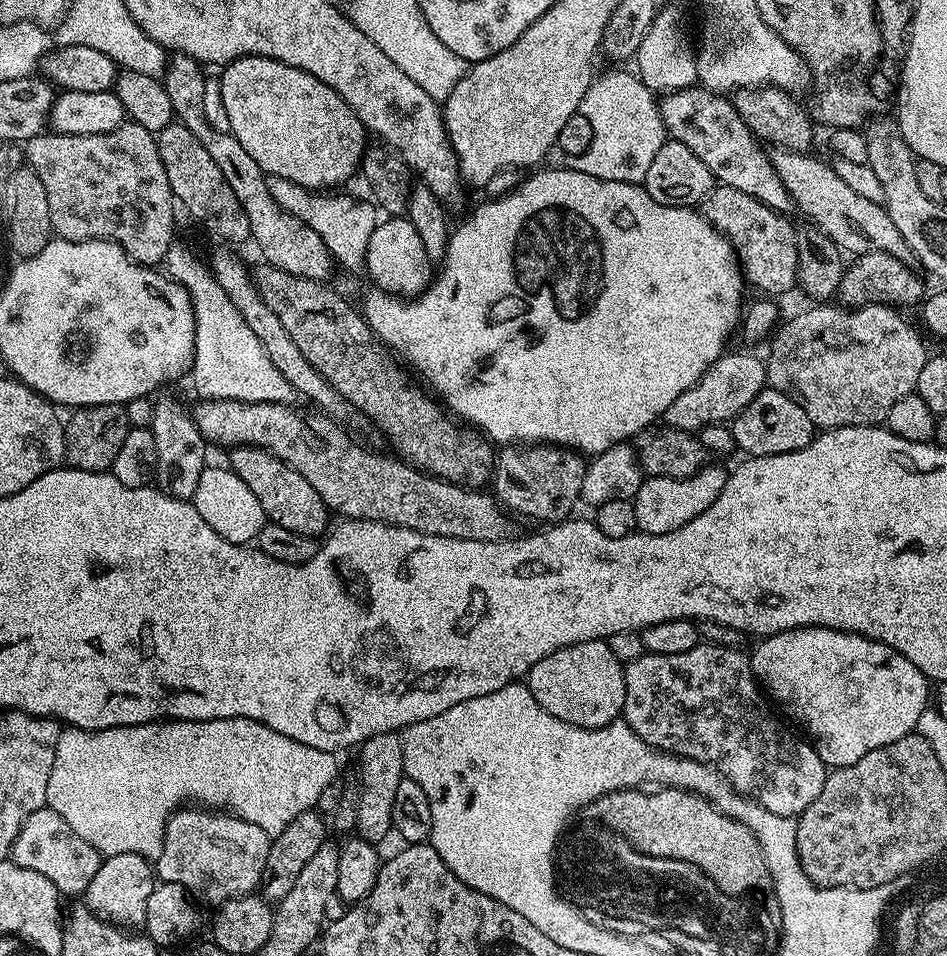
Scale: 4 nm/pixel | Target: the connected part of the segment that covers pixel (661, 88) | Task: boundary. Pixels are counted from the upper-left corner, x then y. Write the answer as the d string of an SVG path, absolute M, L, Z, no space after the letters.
M661 7L656 13L647 34L642 38L634 57L640 81L653 94L677 92L693 87L697 83L696 55L694 40L688 37L688 28L684 25L684 12L680 8Z

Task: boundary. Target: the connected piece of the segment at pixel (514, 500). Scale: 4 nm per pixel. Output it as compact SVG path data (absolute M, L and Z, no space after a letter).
M508 446L504 452L494 460L494 495L500 502L501 508L517 517L525 516L528 520L545 520L545 525L551 526L561 520L569 519L571 510L580 500L582 478L586 467L586 460L581 453L563 446Z

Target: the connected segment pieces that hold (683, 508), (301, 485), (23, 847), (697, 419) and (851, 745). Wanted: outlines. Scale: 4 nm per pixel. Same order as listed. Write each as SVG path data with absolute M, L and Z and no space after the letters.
M716 462L707 466L688 478L666 478L665 476L648 476L636 491L634 503L636 506L636 526L639 531L649 534L666 534L670 530L678 530L686 526L702 510L710 510L722 494L722 486L726 486L728 472L720 469Z
M237 444L227 455L226 464L233 477L255 494L260 509L271 523L286 526L298 534L313 538L323 537L329 531L330 509L322 502L318 490L314 490L314 486L310 486L310 482L306 482L306 478L302 478L298 470L294 470L266 449L249 444Z
M45 806L34 810L34 814L22 822L22 830L18 830L18 838L12 844L10 859L13 864L26 866L26 870L38 870L42 878L50 878L61 897L68 898L79 897L88 889L94 874L98 874L102 857L98 850L94 850L94 846L90 846L90 842L78 838L78 834L70 830L62 814Z
M725 351L724 355L719 356L709 368L702 374L702 378L694 386L690 386L690 390L686 390L682 394L678 394L678 398L674 398L674 402L668 408L666 413L667 427L677 428L678 430L686 430L687 432L699 433L701 428L705 428L708 424L723 424L735 420L736 415L746 406L750 406L750 402L754 402L754 398L766 387L766 364L763 359L760 360L756 356L751 356L748 352L732 352Z
M795 628L794 630L779 632L773 636L763 637L757 644L760 645L753 652L750 652L752 673L756 676L756 683L773 701L776 699L778 703L785 704L790 711L797 712L804 719L805 730L803 729L803 731L812 747L815 748L816 753L822 758L824 765L829 769L854 766L854 762L858 762L858 758L866 758L866 754L870 754L870 750L890 746L890 742L898 742L898 738L913 735L916 732L919 715L922 714L924 708L929 707L930 681L928 677L922 674L922 670L918 670L918 666L914 666L914 662L910 662L910 658L898 654L898 650L894 650L877 640L871 640L853 632L834 630L833 628Z

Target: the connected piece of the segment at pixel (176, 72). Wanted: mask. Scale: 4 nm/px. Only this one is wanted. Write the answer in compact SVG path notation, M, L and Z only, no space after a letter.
M172 54L167 57L162 81L170 98L170 106L173 107L173 117L186 125L196 135L198 142L206 146L206 154L218 162L222 178L226 178L230 190L234 190L238 202L242 202L242 210L246 210L246 218L250 221L250 240L256 243L257 250L264 255L263 263L278 270L286 270L286 274L298 274L298 278L327 281L327 276L334 269L334 261L328 253L326 242L322 242L322 238L318 238L318 234L314 234L306 222L282 210L282 206L270 198L268 176L262 166L250 158L242 142L238 142L231 132L219 132L206 122L206 73L203 71L205 69L200 61L189 56Z

